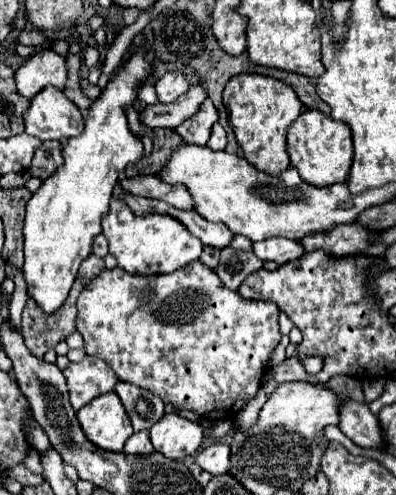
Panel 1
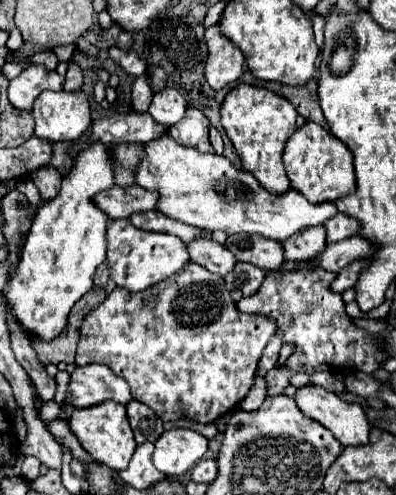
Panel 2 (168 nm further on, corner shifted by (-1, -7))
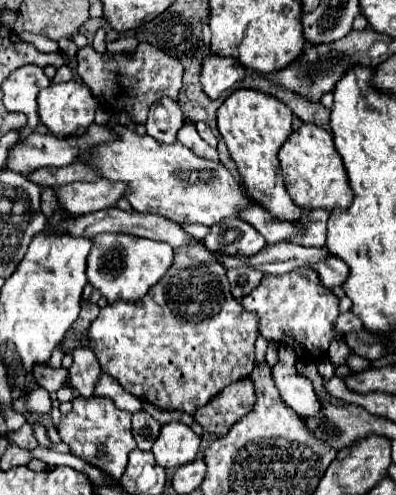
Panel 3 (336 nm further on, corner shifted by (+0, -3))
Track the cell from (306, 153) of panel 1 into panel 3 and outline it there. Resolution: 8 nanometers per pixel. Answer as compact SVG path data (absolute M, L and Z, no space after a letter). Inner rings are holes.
M302 123L282 145L278 159L280 159L280 171L284 177L286 191L290 193L292 201L300 209L310 209L310 211L312 209L328 209L328 211L342 209L346 211L350 207L354 199L352 189L344 173L346 171L344 163L328 131L312 123Z

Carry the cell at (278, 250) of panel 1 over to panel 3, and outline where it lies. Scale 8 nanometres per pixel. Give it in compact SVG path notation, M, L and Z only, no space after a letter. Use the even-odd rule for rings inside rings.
M228 217L210 227L210 233L204 237L204 245L208 251L214 251L218 255L238 257L254 255L266 245L266 241L246 221L238 217Z

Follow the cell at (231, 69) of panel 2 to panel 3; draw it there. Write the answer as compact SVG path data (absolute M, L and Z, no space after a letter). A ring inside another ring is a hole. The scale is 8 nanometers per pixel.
M208 55L202 65L200 83L204 93L210 99L218 99L226 89L244 79L246 69L238 65L236 59L222 59L216 55Z

